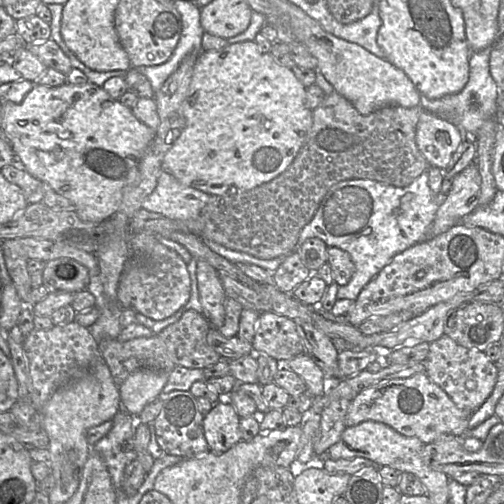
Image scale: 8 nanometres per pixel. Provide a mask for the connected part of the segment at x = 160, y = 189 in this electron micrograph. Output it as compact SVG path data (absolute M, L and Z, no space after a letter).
M162 171L156 188L142 202L142 208L172 220L185 221L198 217L210 196L183 185L173 175Z

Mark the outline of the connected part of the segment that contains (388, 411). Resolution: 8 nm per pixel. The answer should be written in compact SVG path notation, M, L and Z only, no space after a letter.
M425 372L409 378L381 381L360 392L351 402L346 417L346 427L364 421L375 421L390 426L407 437L417 437L424 445L433 443L442 435L466 437L472 413L460 409Z

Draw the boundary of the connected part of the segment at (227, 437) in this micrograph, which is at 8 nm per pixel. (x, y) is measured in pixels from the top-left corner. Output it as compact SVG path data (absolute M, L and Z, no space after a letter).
M226 398L213 405L203 420L205 439L212 452L222 454L242 440L240 418Z

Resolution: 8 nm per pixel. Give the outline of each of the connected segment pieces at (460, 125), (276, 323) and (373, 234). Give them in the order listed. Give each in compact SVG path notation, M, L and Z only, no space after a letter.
M493 46L472 52L469 58L469 80L462 91L440 99L423 101L419 105L423 110L450 122L459 129L462 142L466 142L466 133L472 132L477 139L477 132L486 119L495 118L498 109L499 88L490 73L490 55Z
M271 311L260 314L251 343L255 354L266 354L277 361L305 353L295 322Z
M427 171L423 172L406 187L350 179L340 181L328 190L312 220L301 230L298 246L309 238L320 238L328 247L338 247L349 253L355 272L348 284L339 286L337 300L355 302L364 287L395 255L426 240L443 195L431 191L428 177Z

